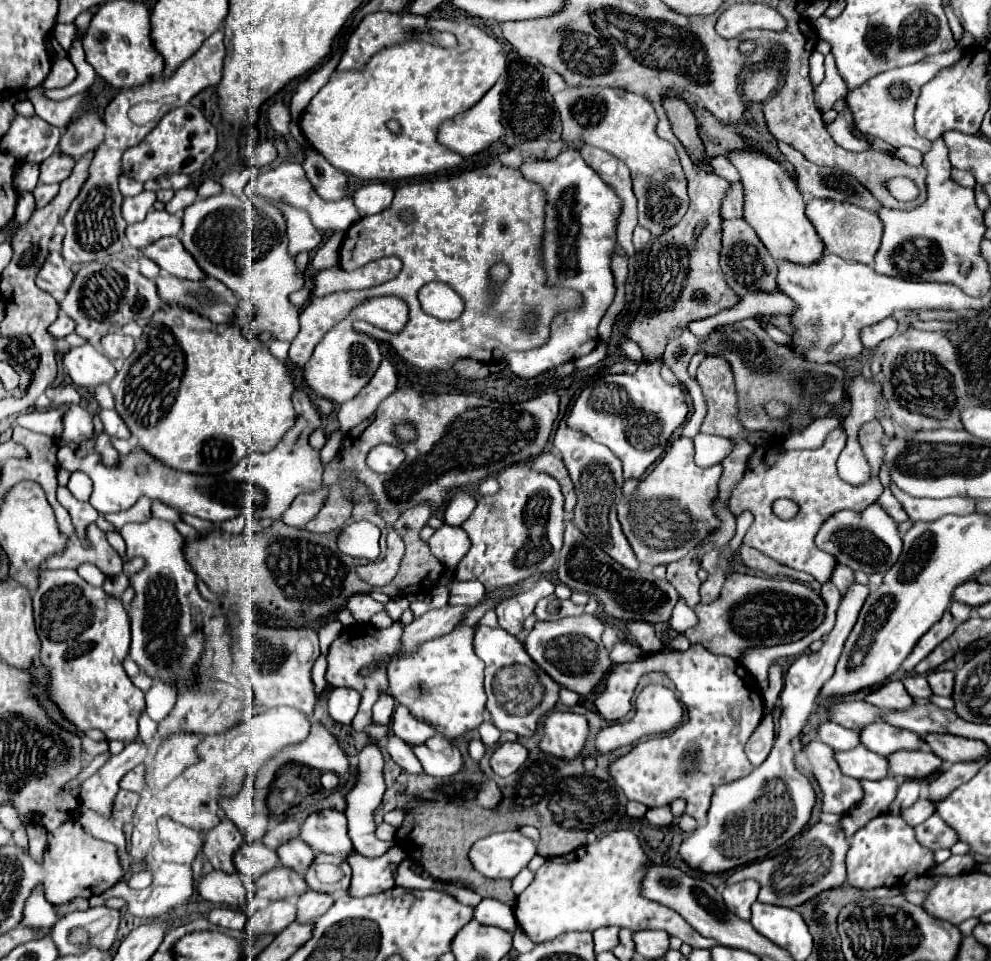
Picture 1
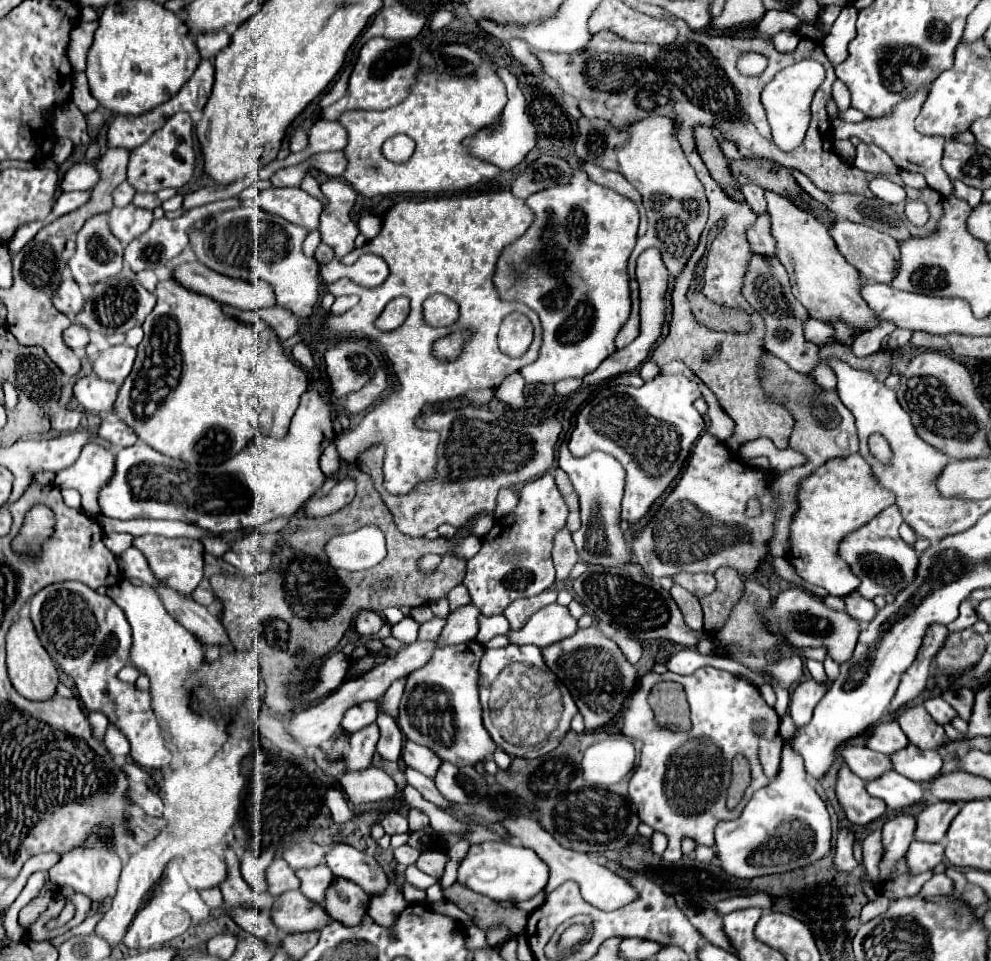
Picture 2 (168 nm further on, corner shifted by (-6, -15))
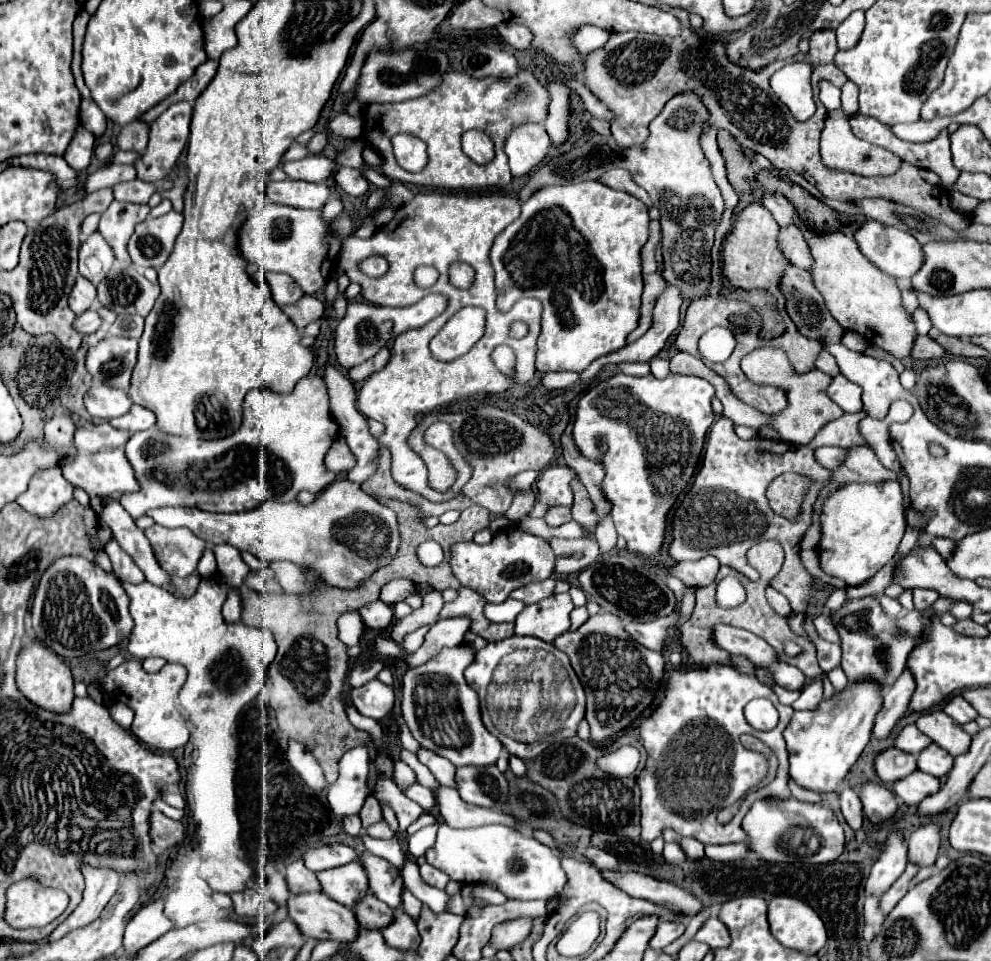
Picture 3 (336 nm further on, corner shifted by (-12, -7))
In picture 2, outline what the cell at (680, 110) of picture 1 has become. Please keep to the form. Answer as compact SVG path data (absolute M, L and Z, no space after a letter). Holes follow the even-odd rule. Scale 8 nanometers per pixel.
M697 127L695 129L695 139L697 139L697 147L699 147L699 155L703 157L711 177L719 183L719 187L723 191L727 191L733 199L737 199L739 203L743 203L743 195L741 191L737 189L735 191L735 179L731 177L731 171L729 171L729 161L727 157L723 155L721 147L719 147L719 141L717 137L713 135L713 129L711 127Z

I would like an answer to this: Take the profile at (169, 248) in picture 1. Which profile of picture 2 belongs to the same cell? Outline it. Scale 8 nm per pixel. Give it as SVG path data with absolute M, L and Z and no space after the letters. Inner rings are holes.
M199 261L177 265L173 277L191 291L209 295L237 309L265 309L277 305L269 283L229 279L227 275L217 275L217 271L209 271L209 267Z

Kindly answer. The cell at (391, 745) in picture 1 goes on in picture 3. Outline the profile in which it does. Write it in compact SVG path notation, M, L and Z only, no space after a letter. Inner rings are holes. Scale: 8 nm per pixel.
M439 785L437 791L435 791L435 797L437 797L439 815L443 817L443 821L449 827L473 829L473 827L483 827L483 825L493 825L493 823L517 827L515 819L511 819L511 815L463 803L463 799L457 793L457 789L453 789L453 787Z

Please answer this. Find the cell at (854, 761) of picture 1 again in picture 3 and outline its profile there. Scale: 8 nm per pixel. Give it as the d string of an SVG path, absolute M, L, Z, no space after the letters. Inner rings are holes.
M913 771L911 775L893 781L893 793L907 805L919 805L927 795L939 791L939 779L923 771Z

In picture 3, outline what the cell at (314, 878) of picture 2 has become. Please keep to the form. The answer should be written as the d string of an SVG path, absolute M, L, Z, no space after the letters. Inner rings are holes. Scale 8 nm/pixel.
M351 861L341 867L319 871L317 879L325 895L335 899L337 903L343 903L349 909L353 909L353 905L367 891L367 873L363 871L359 861Z

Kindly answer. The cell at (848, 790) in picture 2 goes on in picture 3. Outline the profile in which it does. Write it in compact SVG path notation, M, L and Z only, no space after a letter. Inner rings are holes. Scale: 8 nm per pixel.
M875 781L863 783L859 799L863 803L865 817L873 823L887 821L895 813L895 795L889 789L885 789L881 783Z

